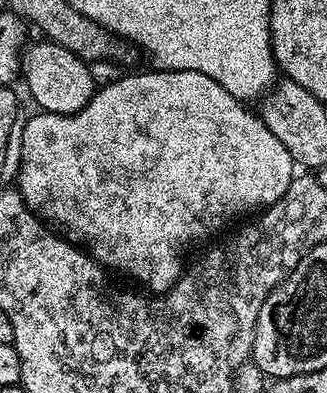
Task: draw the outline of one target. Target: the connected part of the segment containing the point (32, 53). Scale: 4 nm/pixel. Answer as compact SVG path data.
M45 38L39 41L39 44L29 43L22 55L20 76L23 81L26 79L26 88L31 98L38 103L37 107L41 111L52 114L71 116L84 110L96 91L94 76L90 73L91 65L72 54L72 50L64 50L64 46L51 44Z

